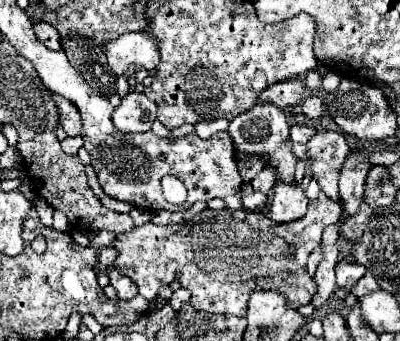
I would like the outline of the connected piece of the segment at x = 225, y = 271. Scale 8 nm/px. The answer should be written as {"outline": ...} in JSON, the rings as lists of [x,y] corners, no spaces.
{"outline":[[[319,193],[315,201],[309,203],[309,211],[305,217],[291,221],[291,223],[275,223],[265,213],[259,211],[233,211],[233,209],[205,209],[203,213],[193,215],[187,223],[171,223],[165,227],[157,227],[153,223],[145,223],[141,227],[131,229],[129,233],[115,233],[113,247],[117,249],[119,257],[115,261],[115,267],[127,273],[139,287],[139,293],[145,299],[153,299],[157,295],[157,289],[161,285],[169,285],[171,281],[177,281],[181,287],[191,291],[191,305],[197,311],[205,313],[229,313],[237,317],[245,317],[247,301],[253,291],[279,291],[287,297],[289,307],[303,307],[311,303],[317,283],[307,273],[307,259],[313,253],[313,249],[321,243],[321,235],[325,227],[337,223],[341,217],[341,203],[331,201],[325,193]]]}

